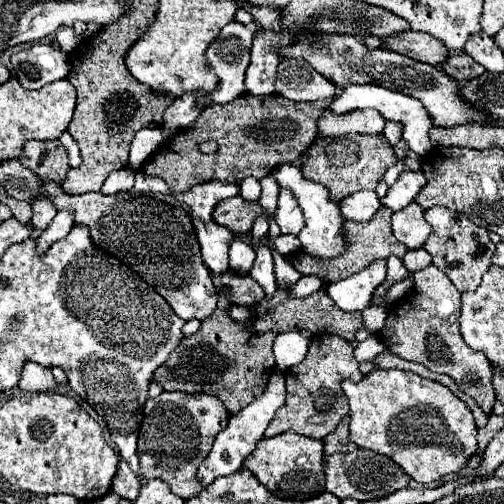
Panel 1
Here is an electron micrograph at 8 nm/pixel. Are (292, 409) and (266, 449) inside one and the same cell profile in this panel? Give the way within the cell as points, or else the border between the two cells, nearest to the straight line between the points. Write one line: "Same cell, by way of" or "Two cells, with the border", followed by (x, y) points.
Two cells, with the border (264, 438), (272, 438), (276, 435), (285, 432), (294, 432), (305, 435), (306, 437), (323, 440)

